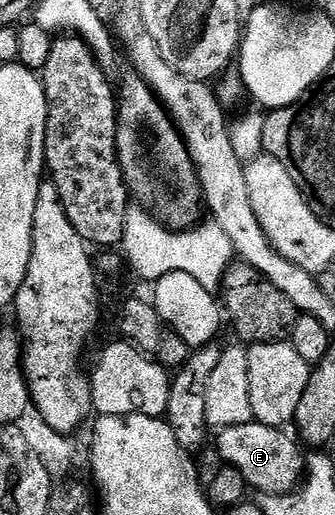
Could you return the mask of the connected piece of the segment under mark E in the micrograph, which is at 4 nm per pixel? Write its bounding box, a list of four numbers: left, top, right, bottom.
[215,421,305,496]

